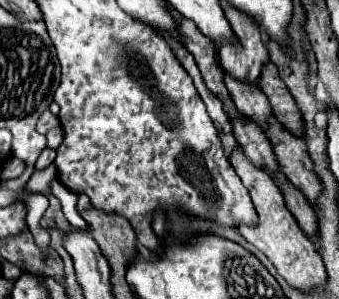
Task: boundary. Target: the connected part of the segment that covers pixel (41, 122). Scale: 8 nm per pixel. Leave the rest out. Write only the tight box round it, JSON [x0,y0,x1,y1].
[36,110,60,135]

